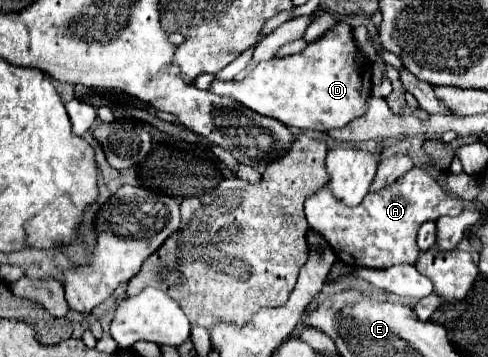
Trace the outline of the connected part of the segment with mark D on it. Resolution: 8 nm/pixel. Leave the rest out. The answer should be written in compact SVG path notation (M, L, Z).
M340 23L302 53L260 61L242 81L214 81L210 91L232 97L244 107L278 119L288 127L330 131L344 127L366 111L366 99L372 89L370 67L370 61L366 63L366 57L354 45L350 25Z

